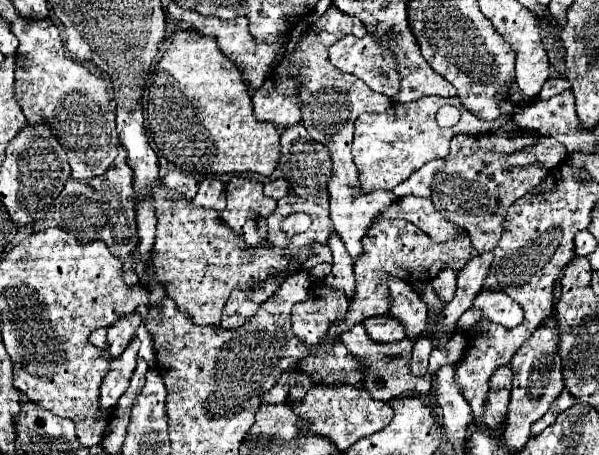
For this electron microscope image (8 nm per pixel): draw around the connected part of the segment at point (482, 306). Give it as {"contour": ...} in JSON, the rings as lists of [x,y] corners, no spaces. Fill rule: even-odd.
{"contour":[[[483,290],[481,294],[477,294],[473,306],[459,318],[457,328],[461,332],[465,332],[465,330],[473,328],[477,322],[481,322],[481,318],[507,326],[507,328],[513,328],[523,322],[523,310],[507,294]]]}

